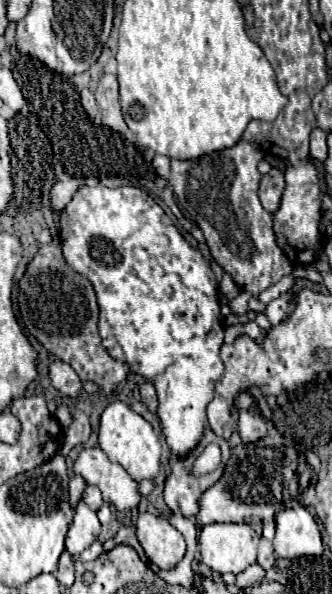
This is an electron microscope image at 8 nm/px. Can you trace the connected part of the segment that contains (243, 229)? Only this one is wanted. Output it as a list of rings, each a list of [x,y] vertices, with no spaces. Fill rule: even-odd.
[[[240,139],[234,147],[204,155],[194,161],[172,159],[172,173],[168,179],[170,187],[174,189],[176,203],[180,201],[180,207],[188,203],[188,209],[180,211],[186,219],[202,229],[212,257],[234,277],[238,287],[254,295],[248,303],[250,311],[254,313],[266,311],[266,305],[262,305],[256,295],[292,273],[292,263],[276,245],[272,215],[264,211],[258,201],[258,183],[262,175],[258,173],[256,165],[260,159],[264,159],[262,149]]]

